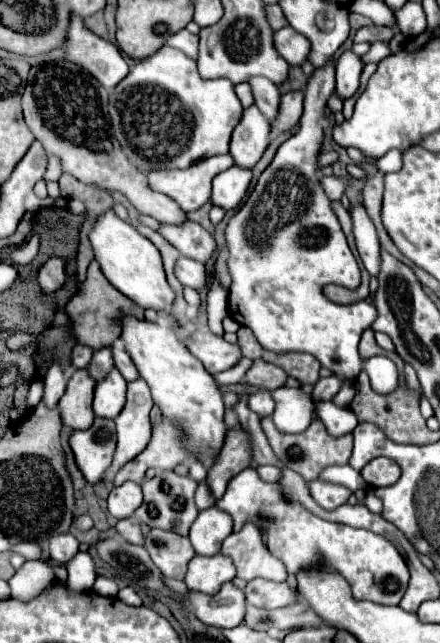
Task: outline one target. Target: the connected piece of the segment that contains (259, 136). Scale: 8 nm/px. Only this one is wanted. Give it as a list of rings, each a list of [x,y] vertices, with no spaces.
[[[256,106],[244,110],[244,116],[236,126],[230,142],[230,154],[234,156],[236,166],[256,166],[256,162],[262,158],[264,150],[270,144],[270,130],[270,122]]]

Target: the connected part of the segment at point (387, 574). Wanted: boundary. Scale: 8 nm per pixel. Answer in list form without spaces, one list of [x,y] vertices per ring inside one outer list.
[[[252,466],[244,468],[228,482],[226,494],[216,502],[216,506],[232,516],[234,532],[238,532],[244,522],[256,520],[258,516],[270,518],[278,528],[286,528],[286,534],[270,534],[270,552],[284,562],[290,574],[326,560],[326,564],[336,568],[350,582],[354,598],[386,606],[396,606],[408,588],[408,566],[390,540],[364,528],[352,528],[314,516],[298,502],[286,500],[282,488],[264,482]]]

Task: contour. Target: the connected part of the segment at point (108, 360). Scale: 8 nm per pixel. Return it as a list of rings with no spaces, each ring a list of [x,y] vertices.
[[[110,346],[98,350],[88,366],[88,372],[90,376],[94,376],[96,380],[104,380],[110,372],[110,368],[114,368],[114,358],[112,358],[112,352],[110,352]]]

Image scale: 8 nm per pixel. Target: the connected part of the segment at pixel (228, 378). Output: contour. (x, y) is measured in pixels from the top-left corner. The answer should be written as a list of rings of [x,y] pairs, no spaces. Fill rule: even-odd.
[[[242,357],[236,366],[229,370],[214,375],[215,380],[221,385],[231,385],[244,380],[246,372],[252,365],[252,360]]]

